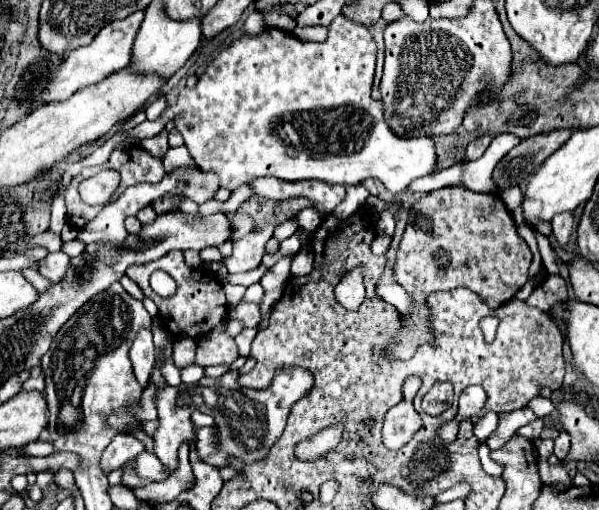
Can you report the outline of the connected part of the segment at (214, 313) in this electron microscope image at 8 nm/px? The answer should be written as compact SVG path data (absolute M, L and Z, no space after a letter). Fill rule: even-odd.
M171 251L171 253L167 253L165 257L161 257L159 261L153 261L153 263L131 265L125 275L141 287L145 297L153 299L153 303L157 305L162 323L171 334L179 335L181 333L183 337L189 337L189 339L195 341L195 345L197 345L195 365L201 365L201 367L221 365L221 363L231 365L239 357L235 341L227 335L227 301L225 301L223 285L215 275L205 273L205 271L197 271L197 269L189 269L183 261L181 251ZM155 269L163 269L175 279L175 283L177 283L175 295L159 297L149 287L149 277Z

